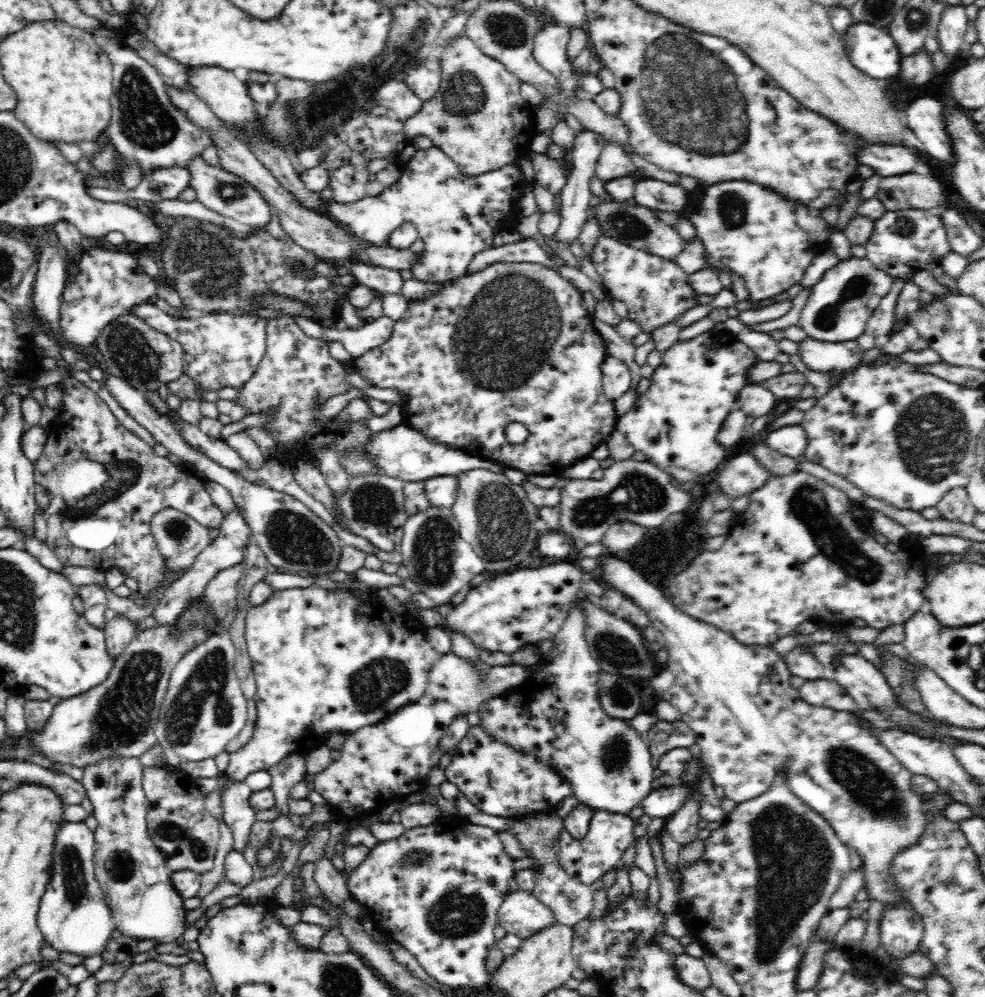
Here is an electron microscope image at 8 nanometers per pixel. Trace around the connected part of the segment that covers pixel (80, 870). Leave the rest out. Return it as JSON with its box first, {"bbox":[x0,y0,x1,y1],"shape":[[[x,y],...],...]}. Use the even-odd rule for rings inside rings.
{"bbox":[37,822,117,957],"shape":[[[62,822],[53,844],[52,880],[48,882],[37,914],[37,925],[45,941],[60,953],[70,952],[70,954],[78,954],[83,957],[100,955],[112,933],[117,930],[111,908],[104,897],[104,892],[100,889],[100,884],[96,881],[94,858],[95,836],[86,826],[86,822]]]}

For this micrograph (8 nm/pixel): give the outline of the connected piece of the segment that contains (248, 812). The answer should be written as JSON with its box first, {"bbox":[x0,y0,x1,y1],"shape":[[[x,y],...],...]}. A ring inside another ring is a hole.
{"bbox":[222,781,258,854],"shape":[[[231,781],[222,788],[223,820],[232,830],[234,849],[242,854],[258,815],[250,805],[252,792],[244,781]]]}

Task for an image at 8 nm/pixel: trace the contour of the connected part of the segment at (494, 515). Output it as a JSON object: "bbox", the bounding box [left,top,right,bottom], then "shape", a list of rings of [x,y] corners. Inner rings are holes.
{"bbox":[451,468,540,572],"shape":[[[486,468],[460,472],[456,477],[457,497],[451,509],[459,524],[461,538],[472,546],[487,571],[508,572],[514,564],[520,564],[530,554],[535,554],[540,535],[534,527],[538,507],[530,502],[521,485],[514,484],[504,471],[496,473]]]}

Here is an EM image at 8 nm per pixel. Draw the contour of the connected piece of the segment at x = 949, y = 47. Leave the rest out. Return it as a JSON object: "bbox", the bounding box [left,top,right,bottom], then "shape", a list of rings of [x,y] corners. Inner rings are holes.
{"bbox":[937,5,968,56],"shape":[[[948,5],[941,14],[937,37],[941,51],[948,56],[961,54],[968,22],[965,7]]]}

